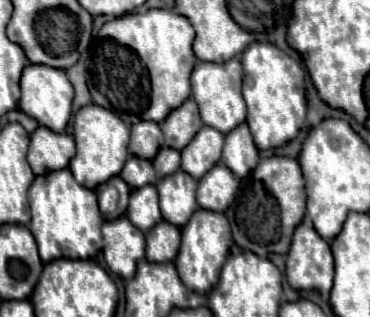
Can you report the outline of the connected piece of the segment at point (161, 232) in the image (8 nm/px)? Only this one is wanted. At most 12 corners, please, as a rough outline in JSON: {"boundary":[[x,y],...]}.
{"boundary":[[155,224],[145,235],[149,262],[173,262],[179,228]]}

